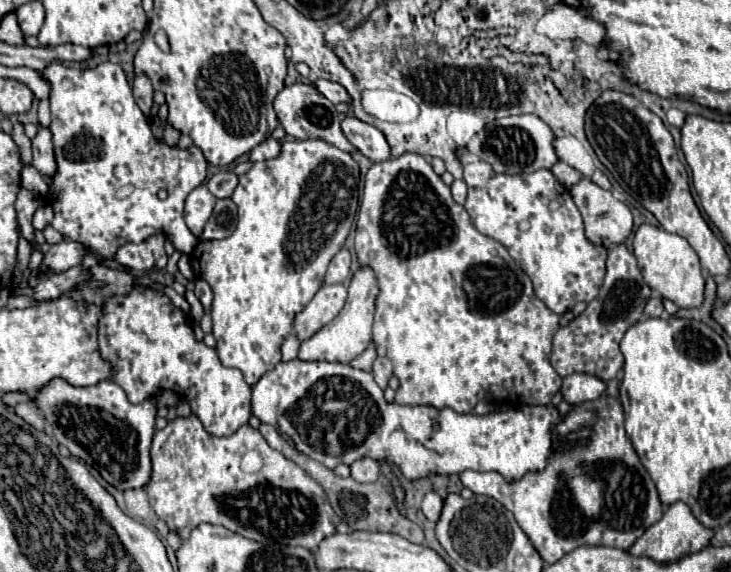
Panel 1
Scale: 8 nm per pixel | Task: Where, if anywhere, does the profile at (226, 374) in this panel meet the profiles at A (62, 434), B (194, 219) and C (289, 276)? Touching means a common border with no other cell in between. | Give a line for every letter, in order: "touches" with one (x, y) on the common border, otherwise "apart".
A: touches (128, 396)
B: apart
C: touches (231, 367)

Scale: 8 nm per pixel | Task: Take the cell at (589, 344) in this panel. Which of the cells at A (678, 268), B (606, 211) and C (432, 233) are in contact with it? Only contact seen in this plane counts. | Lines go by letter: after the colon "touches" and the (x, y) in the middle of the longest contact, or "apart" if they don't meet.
A: touches (641, 272)
B: touches (615, 243)
C: touches (550, 354)

